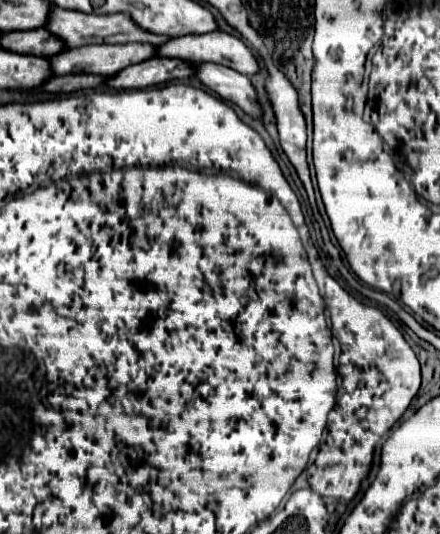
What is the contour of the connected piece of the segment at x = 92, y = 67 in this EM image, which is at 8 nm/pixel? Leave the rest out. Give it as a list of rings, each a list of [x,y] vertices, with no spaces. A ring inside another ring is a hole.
[[[84,45],[76,49],[66,49],[54,57],[50,57],[52,69],[56,75],[66,73],[100,73],[100,75],[116,75],[128,65],[136,65],[138,61],[146,61],[156,55],[156,45]]]

